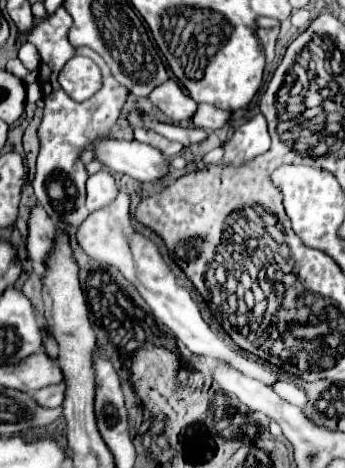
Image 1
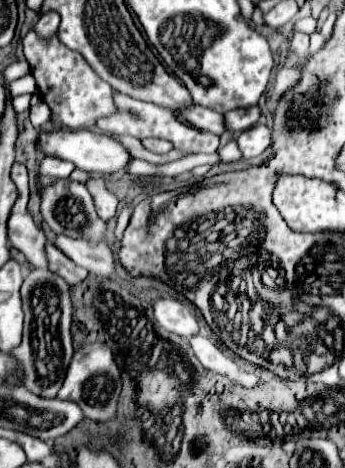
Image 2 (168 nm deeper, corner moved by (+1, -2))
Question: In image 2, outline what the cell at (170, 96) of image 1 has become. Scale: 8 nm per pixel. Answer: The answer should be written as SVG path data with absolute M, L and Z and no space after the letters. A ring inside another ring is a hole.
M194 105L192 109L184 109L180 113L188 123L192 123L194 127L202 129L202 131L210 131L214 135L224 135L226 133L226 123L224 123L224 115L216 113L208 107L202 105Z

